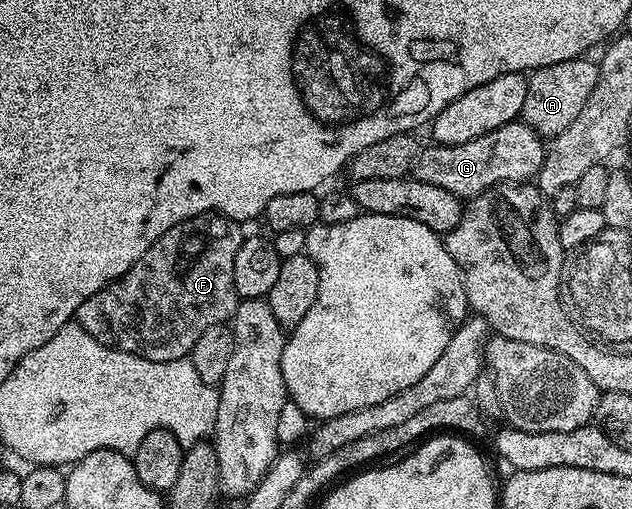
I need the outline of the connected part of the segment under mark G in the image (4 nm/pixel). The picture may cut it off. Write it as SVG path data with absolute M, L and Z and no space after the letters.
M521 122L505 124L460 146L431 143L429 147L423 147L419 151L418 161L412 169L414 179L428 182L431 186L441 186L444 190L452 190L452 194L463 198L479 196L484 190L494 188L497 184L533 181L546 157L543 137Z

